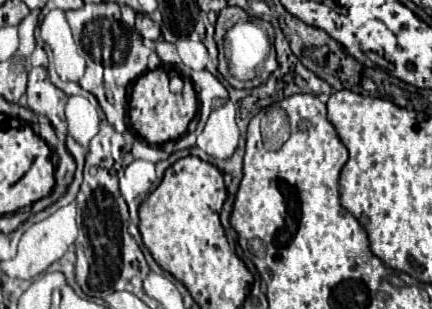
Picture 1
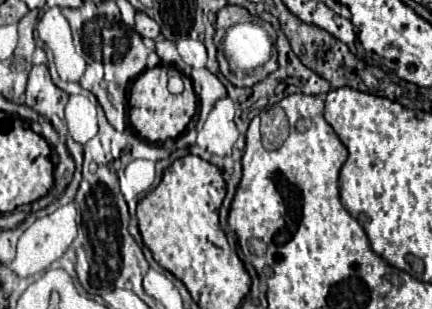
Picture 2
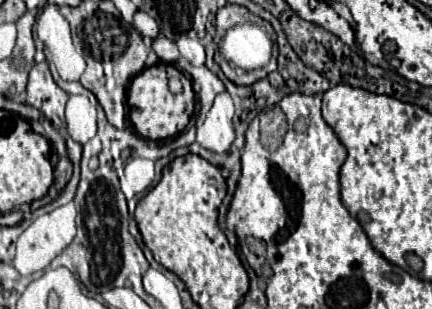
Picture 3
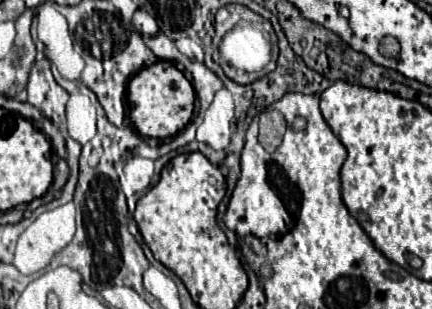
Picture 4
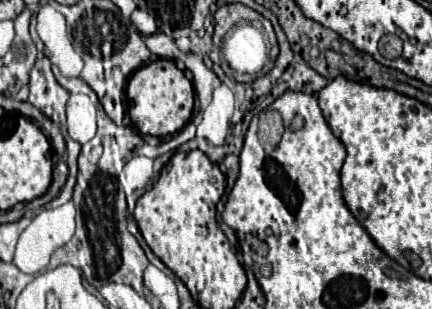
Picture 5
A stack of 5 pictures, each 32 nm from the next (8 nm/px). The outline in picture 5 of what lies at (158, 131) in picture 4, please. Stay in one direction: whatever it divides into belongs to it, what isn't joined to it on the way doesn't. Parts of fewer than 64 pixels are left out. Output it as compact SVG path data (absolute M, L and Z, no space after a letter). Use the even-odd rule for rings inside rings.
M164 58L154 60L148 66L140 68L140 72L136 72L136 76L130 78L126 96L130 104L130 110L128 110L130 120L144 136L164 138L180 132L188 124L194 108L192 82L184 76L182 70L176 68L172 60L164 60Z

